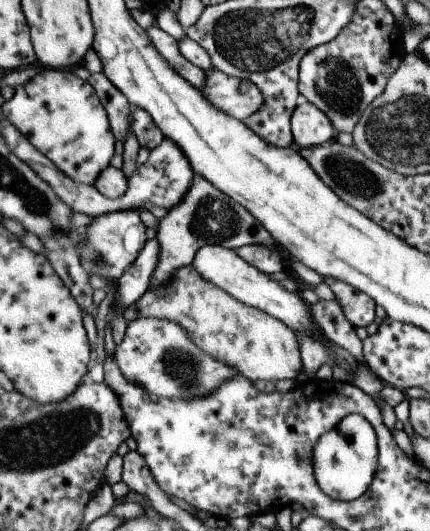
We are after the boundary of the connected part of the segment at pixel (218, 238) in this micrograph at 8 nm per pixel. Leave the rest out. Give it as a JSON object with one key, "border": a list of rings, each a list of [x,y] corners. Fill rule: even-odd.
{"border":[[[199,173],[195,174],[193,183],[187,195],[179,201],[177,207],[169,210],[160,219],[161,225],[156,233],[159,239],[159,265],[151,279],[151,288],[167,285],[173,279],[177,269],[183,269],[194,263],[198,251],[206,245],[219,244],[232,250],[241,246],[265,245],[273,251],[278,251],[279,244],[267,231],[266,227],[242,204],[230,195],[223,193],[219,187],[205,179]]]}

